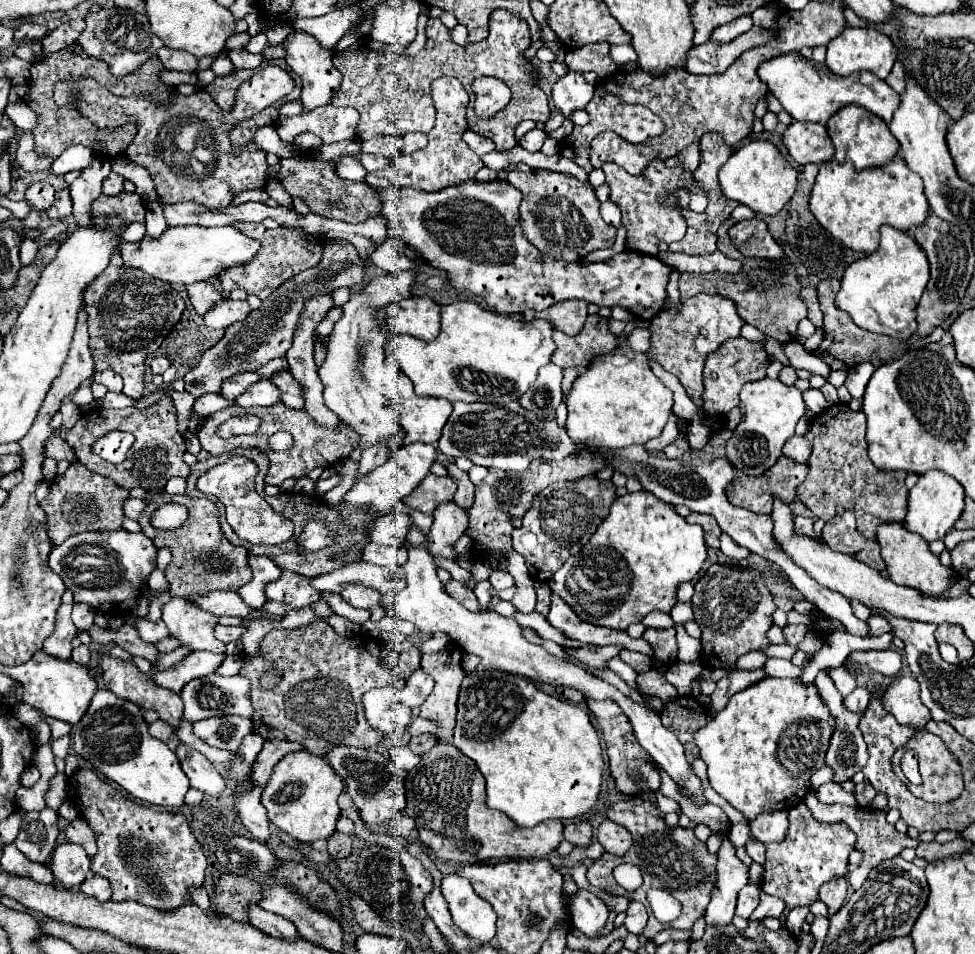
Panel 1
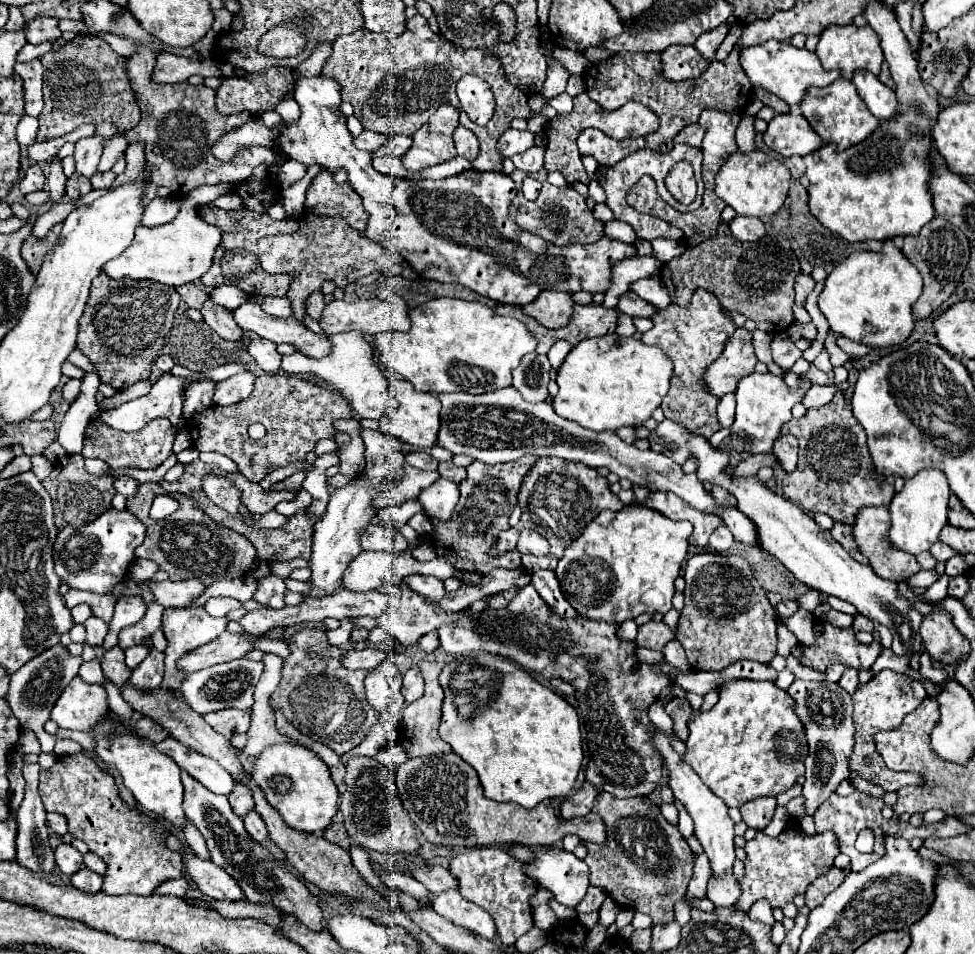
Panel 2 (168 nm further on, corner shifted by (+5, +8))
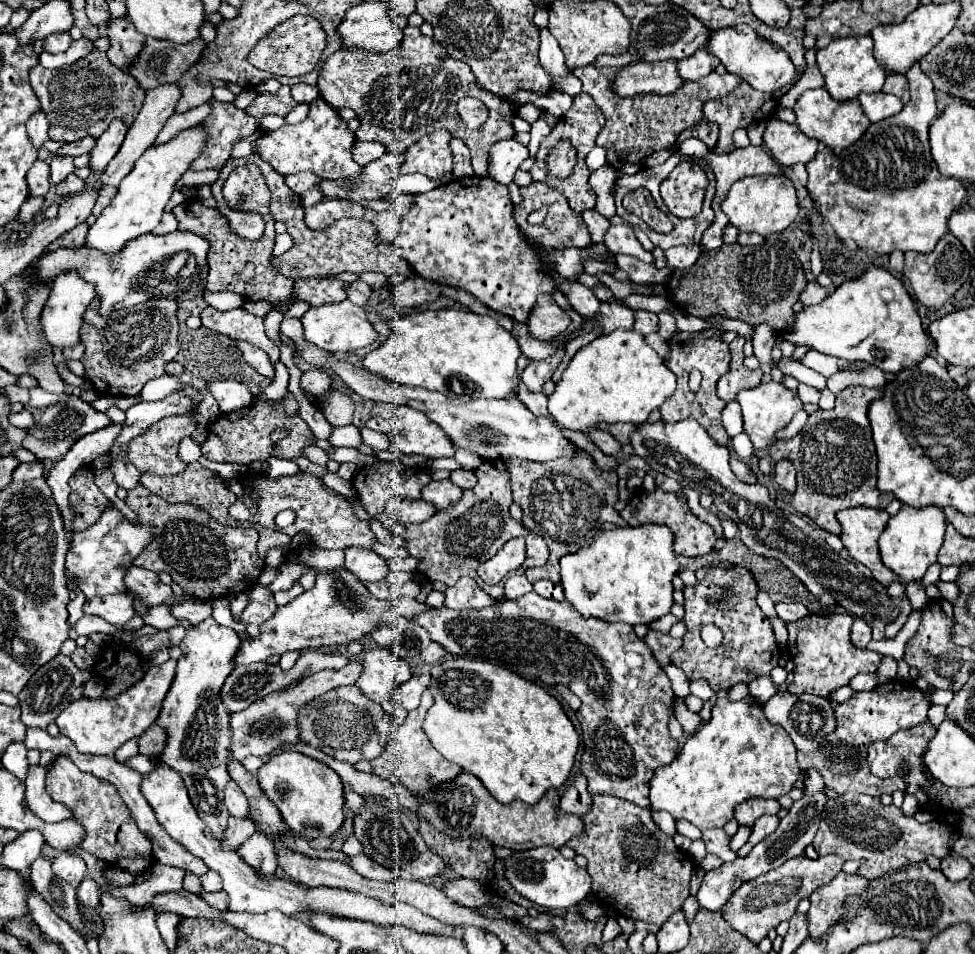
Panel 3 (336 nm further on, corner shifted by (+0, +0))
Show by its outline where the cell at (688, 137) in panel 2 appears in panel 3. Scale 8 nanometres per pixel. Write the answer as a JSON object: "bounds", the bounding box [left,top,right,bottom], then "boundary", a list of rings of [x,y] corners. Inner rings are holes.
{"bounds":[677,118,719,148],"boundary":[[[703,118],[703,120],[699,122],[699,126],[681,132],[679,138],[677,138],[677,142],[683,142],[683,140],[687,140],[687,138],[699,138],[699,140],[703,140],[709,148],[713,148],[715,142],[717,142],[717,134],[719,134],[719,128],[717,128],[713,122],[707,122],[707,120]]]}

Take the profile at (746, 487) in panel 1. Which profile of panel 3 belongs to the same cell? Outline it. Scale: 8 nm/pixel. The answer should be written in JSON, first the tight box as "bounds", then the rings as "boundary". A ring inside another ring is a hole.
{"bounds":[731,456,757,484],"boundary":[[[731,456],[731,468],[733,468],[733,472],[737,474],[739,480],[743,480],[747,484],[755,484],[757,482],[757,476],[753,474],[753,470],[745,462],[741,462],[737,456]]]}

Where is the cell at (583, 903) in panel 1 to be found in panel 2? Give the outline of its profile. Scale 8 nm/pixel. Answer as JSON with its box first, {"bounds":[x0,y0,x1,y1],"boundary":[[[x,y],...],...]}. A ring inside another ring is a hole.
{"bounds":[526,846,590,908],"boundary":[[[536,846],[532,852],[534,860],[526,862],[526,874],[538,884],[538,888],[550,888],[552,896],[560,904],[576,908],[588,890],[590,870],[586,862],[558,846]]]}

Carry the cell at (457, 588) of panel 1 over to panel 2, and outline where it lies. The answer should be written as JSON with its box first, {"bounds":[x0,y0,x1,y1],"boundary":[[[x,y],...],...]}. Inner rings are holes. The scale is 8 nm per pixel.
{"bounds":[402,574,444,602],"boundary":[[[414,574],[414,576],[406,576],[402,582],[406,582],[406,586],[410,586],[410,590],[414,590],[416,594],[422,594],[422,598],[430,600],[430,602],[436,602],[440,598],[444,598],[444,584],[434,578],[434,576],[420,576],[420,574]]]}

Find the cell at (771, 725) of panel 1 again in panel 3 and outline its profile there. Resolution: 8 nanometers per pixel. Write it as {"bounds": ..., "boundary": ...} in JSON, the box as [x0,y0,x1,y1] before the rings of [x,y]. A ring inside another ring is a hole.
{"bounds":[649,696,803,830],"boundary":[[[753,696],[737,702],[719,698],[711,720],[687,738],[675,762],[655,772],[649,798],[653,810],[667,810],[675,820],[687,818],[699,830],[721,828],[743,800],[785,796],[803,774],[791,736],[765,718],[763,704]]]}

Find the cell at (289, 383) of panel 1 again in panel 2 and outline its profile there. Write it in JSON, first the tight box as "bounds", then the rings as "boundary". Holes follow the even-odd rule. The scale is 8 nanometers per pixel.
{"bounds":[246,332,280,372],"boundary":[[[246,332],[246,336],[250,336],[250,346],[248,352],[250,356],[256,360],[256,364],[266,370],[266,372],[278,372],[280,370],[280,354],[276,352],[276,344],[264,338],[258,338],[258,334],[250,334]]]}

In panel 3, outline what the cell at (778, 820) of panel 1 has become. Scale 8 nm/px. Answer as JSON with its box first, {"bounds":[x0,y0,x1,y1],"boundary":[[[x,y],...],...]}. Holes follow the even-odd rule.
{"bounds":[735,800,779,826],"boundary":[[[747,800],[747,802],[741,802],[739,806],[737,806],[737,810],[735,810],[735,818],[737,818],[737,822],[741,824],[741,826],[753,826],[761,816],[765,816],[765,814],[769,814],[769,816],[775,816],[777,812],[779,812],[779,802],[777,800]]]}

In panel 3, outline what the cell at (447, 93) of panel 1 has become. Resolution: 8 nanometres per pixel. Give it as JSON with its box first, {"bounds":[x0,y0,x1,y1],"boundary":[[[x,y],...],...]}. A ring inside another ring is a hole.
{"bounds":[401,130,453,180],"boundary":[[[435,130],[429,136],[423,136],[405,152],[407,160],[401,166],[401,174],[421,172],[435,180],[443,178],[453,166],[449,142],[451,134],[447,134],[447,130]]]}

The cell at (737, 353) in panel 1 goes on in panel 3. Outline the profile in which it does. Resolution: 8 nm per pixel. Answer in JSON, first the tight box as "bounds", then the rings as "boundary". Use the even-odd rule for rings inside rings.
{"bounds":[717,336,763,402],"boundary":[[[739,336],[735,338],[729,348],[731,348],[731,368],[725,376],[719,378],[717,382],[717,396],[725,402],[731,402],[735,400],[735,394],[741,390],[741,388],[753,388],[761,382],[761,376],[763,372],[761,370],[749,370],[743,360],[745,360],[745,354],[743,354],[743,344],[745,344],[745,338]]]}

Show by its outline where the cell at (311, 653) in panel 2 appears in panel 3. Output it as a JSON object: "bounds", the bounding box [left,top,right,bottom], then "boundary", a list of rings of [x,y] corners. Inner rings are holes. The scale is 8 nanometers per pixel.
{"bounds":[297,686,391,764],"boundary":[[[337,686],[323,696],[313,698],[297,714],[299,738],[333,756],[335,760],[345,760],[357,764],[359,760],[377,758],[391,734],[391,716],[375,702],[371,702],[357,686]]]}

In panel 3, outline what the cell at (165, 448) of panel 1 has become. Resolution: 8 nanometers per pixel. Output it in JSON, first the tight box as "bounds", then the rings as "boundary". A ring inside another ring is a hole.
{"bounds":[127,416,195,476],"boundary":[[[183,416],[163,418],[157,424],[153,424],[147,434],[143,434],[139,438],[133,438],[137,442],[127,444],[127,462],[135,464],[139,472],[151,472],[151,474],[159,474],[159,476],[179,474],[179,472],[185,470],[185,464],[177,456],[179,440],[193,434],[193,432],[195,432],[195,424],[189,418],[183,418]]]}

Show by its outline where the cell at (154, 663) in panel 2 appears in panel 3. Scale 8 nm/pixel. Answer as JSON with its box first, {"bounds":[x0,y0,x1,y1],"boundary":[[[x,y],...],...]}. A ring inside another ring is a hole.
{"bounds":[57,660,175,756],"boundary":[[[167,660],[161,666],[147,670],[147,674],[135,682],[129,690],[119,694],[117,698],[87,698],[81,696],[73,700],[57,718],[57,726],[63,736],[71,738],[79,752],[97,754],[97,756],[113,756],[115,750],[127,740],[141,736],[151,724],[157,722],[161,702],[173,682],[175,676],[175,660]]]}

